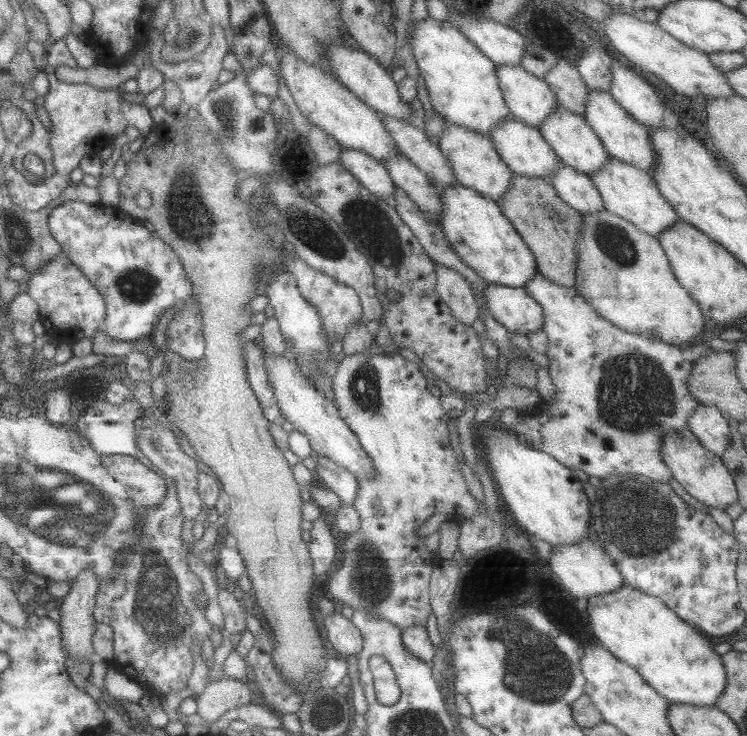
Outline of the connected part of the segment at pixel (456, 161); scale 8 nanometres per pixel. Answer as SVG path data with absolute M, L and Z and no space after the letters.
M445 120L439 145L442 154L450 161L459 184L477 190L495 200L500 200L508 192L510 180L515 176L515 173L503 161L490 136L480 134L470 128L464 128L464 126L458 126L455 123L450 124L448 120Z

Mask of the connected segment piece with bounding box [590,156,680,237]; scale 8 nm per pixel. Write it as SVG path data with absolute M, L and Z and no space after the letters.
M610 156L608 162L601 166L601 170L590 175L590 180L600 191L600 198L604 199L604 208L612 214L616 214L628 222L632 222L636 228L658 237L660 232L668 230L674 222L678 222L680 215L668 204L664 195L660 193L653 176L632 164L626 164L617 158Z

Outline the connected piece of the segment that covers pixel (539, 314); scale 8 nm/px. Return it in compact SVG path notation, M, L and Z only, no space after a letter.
M489 283L484 295L494 319L510 332L528 335L542 328L544 309L525 288Z

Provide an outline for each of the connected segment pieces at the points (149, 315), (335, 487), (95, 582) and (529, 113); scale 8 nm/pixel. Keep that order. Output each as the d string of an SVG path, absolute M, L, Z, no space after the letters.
M81 199L69 200L56 204L51 216L54 236L59 239L65 252L102 291L108 303L107 331L115 340L132 342L153 335L160 318L166 310L178 310L174 320L168 325L170 348L176 352L181 361L196 362L207 355L208 341L204 333L204 313L202 305L196 299L194 281L188 275L187 267L175 247L166 242L158 233L148 230L145 222L132 216L122 208L104 204L88 204Z
M317 453L318 468L316 472L319 478L335 493L337 493L342 503L355 505L358 501L358 490L360 490L360 479L350 472L346 466L340 466L332 458Z
M84 569L84 573L80 573L80 578L68 595L63 599L60 604L61 622L60 626L62 633L64 633L64 643L66 643L66 649L71 653L70 666L76 659L83 659L84 661L91 661L91 657L96 654L96 642L94 642L94 635L96 635L96 629L98 629L98 619L95 615L97 607L97 598L101 587L101 578L98 577L98 573L92 569Z
M500 64L498 75L504 100L512 116L528 126L538 128L544 118L548 118L548 114L552 114L552 110L560 105L550 85L520 65Z

